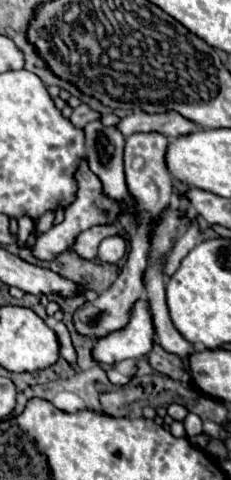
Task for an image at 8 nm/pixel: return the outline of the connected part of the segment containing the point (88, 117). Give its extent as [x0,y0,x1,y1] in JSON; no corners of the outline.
[70,105,102,127]

